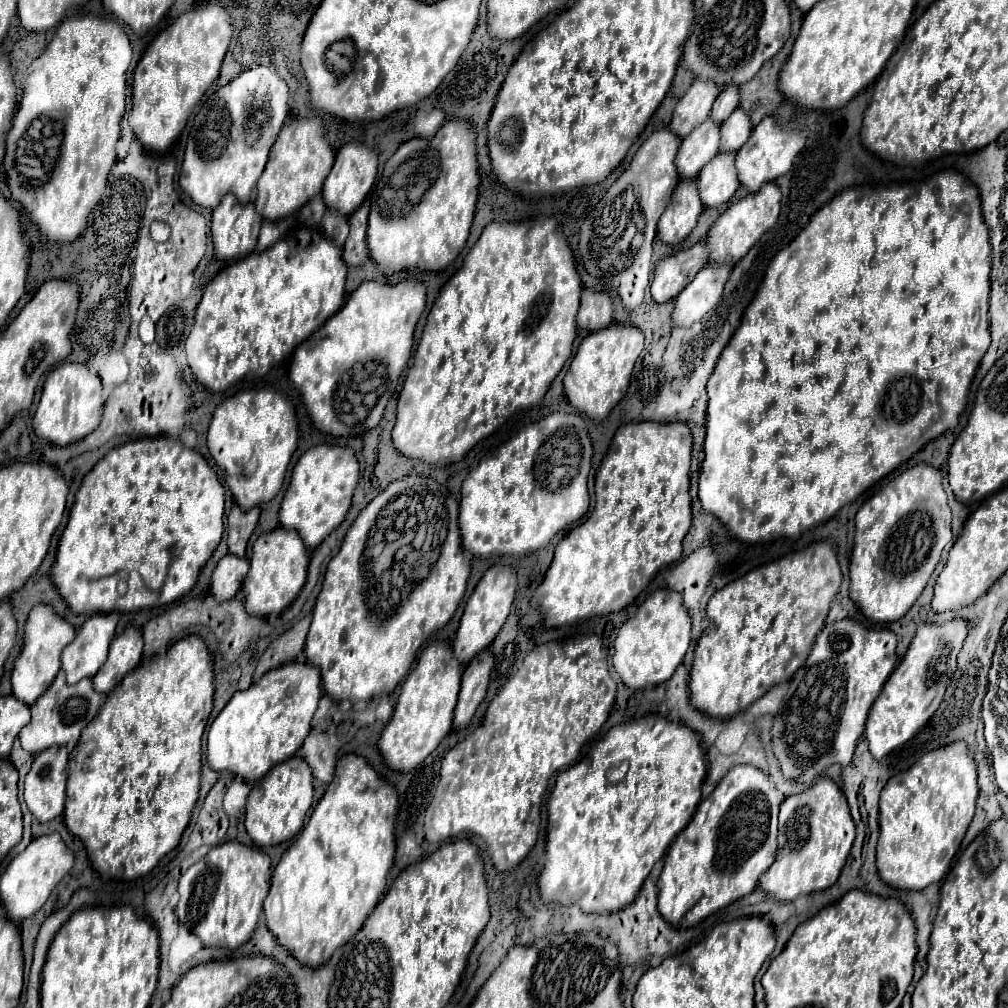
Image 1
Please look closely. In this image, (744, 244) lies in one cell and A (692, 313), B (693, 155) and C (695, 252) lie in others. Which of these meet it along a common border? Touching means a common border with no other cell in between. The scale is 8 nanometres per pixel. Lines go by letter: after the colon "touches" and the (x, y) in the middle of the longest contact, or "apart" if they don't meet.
A: touches (722, 262)
B: apart
C: touches (708, 250)

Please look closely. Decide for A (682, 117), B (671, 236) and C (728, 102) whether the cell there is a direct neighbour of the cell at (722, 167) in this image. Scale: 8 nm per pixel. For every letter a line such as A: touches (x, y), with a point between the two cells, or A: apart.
A: apart
B: touches (698, 193)
C: apart

